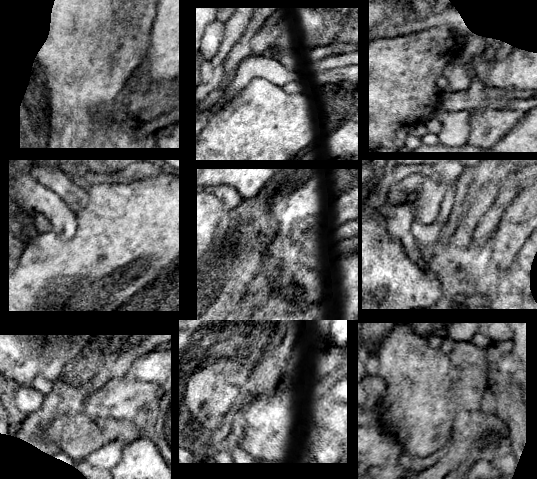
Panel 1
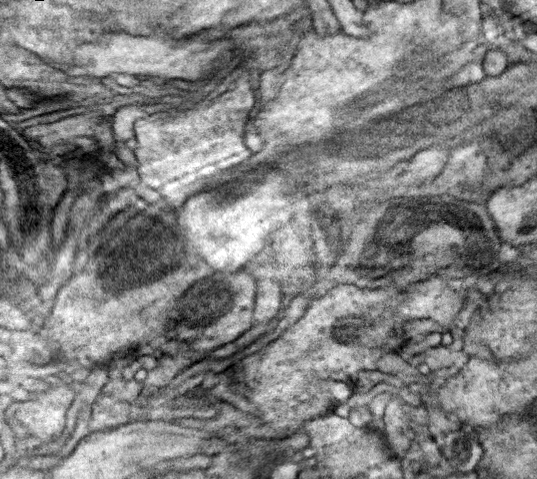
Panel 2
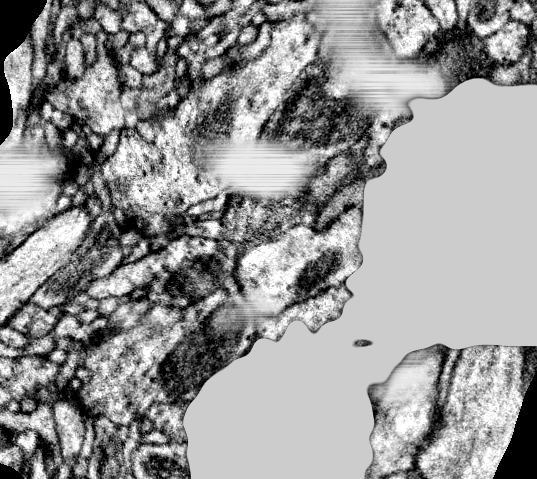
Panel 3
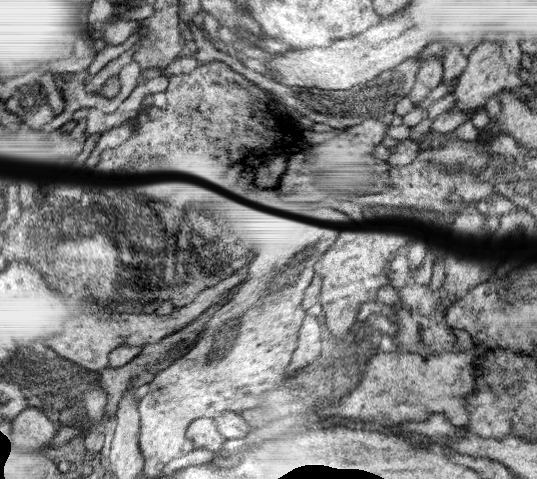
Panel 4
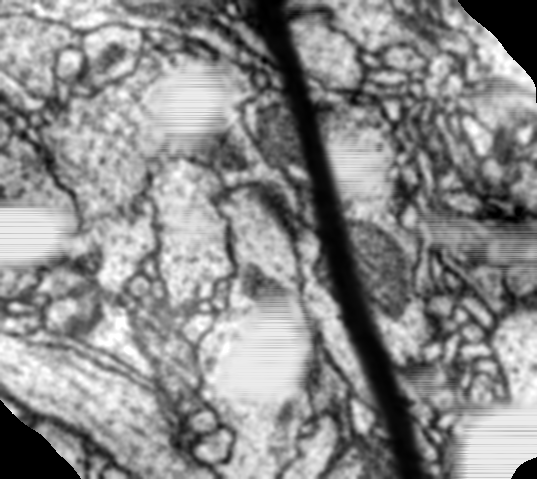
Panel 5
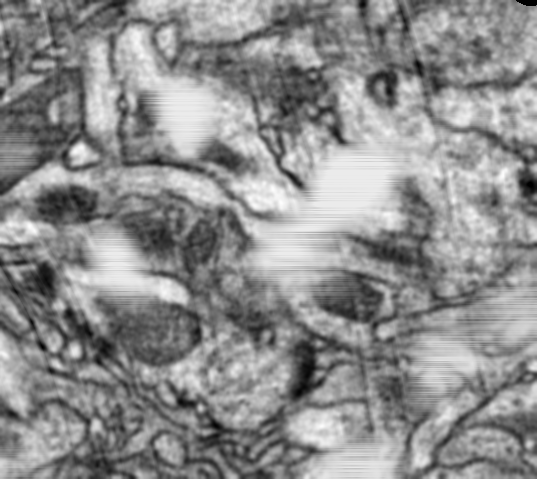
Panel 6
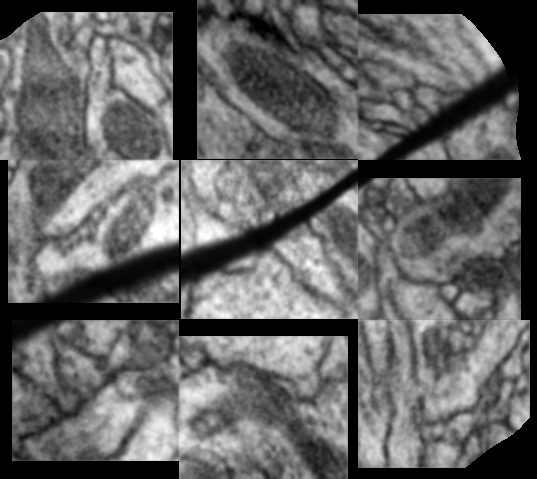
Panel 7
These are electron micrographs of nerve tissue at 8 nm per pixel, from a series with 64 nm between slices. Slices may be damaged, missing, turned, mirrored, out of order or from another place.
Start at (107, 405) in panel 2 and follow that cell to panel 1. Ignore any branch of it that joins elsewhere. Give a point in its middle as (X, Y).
(488, 127)

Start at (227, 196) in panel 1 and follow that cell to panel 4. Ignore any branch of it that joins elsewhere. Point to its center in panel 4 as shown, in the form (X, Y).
(310, 298)

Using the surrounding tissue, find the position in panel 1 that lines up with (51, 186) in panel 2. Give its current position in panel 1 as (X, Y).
(316, 34)

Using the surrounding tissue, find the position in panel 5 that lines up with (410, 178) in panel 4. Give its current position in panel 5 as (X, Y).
(244, 84)

